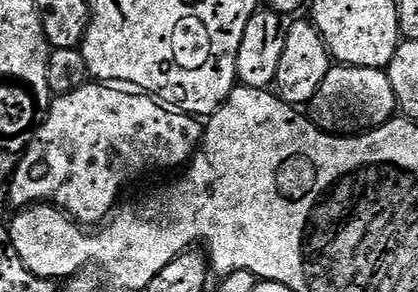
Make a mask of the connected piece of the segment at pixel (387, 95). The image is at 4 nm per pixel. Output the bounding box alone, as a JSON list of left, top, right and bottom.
[313,64,397,126]

